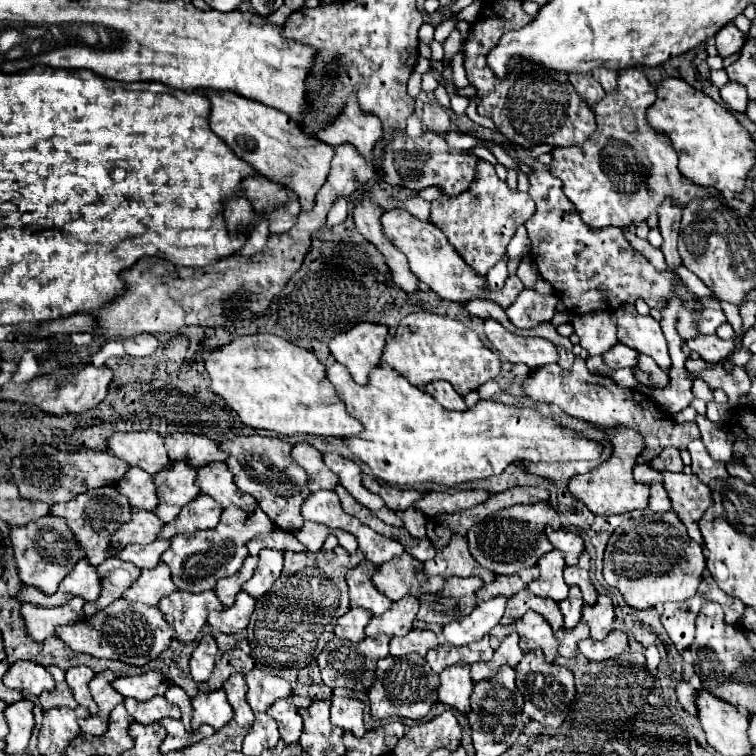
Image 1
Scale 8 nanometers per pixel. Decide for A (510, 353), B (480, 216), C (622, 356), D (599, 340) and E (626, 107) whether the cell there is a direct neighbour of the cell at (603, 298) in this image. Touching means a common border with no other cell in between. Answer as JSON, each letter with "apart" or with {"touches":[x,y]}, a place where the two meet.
{"A":"apart","B":{"touches":[534,207]},"C":"apart","D":{"touches":[594,311]},"E":{"touches":[576,207]}}

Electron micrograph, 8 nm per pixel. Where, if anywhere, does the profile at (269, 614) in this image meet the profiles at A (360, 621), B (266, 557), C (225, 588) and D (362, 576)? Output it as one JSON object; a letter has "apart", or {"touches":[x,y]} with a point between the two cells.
{"A":{"touches":[338,619]},"B":{"touches":[275,580]},"C":"apart","D":{"touches":[346,582]}}

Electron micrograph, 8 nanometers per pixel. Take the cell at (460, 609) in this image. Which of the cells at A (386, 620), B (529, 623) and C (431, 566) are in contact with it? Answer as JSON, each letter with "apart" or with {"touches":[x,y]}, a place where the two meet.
{"A":{"touches":[418,609]},"B":"apart","C":{"touches":[467,576]}}

